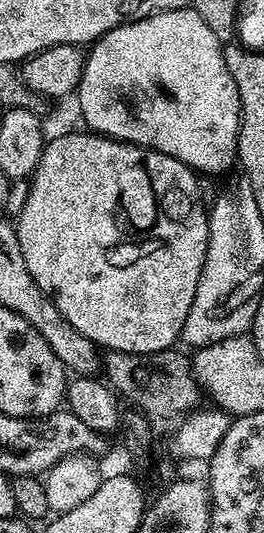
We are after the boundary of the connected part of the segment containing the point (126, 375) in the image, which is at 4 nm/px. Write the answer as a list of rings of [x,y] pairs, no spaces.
[[[171,348],[155,354],[129,354],[107,350],[104,354],[105,381],[115,394],[125,401],[127,398],[134,405],[131,407],[137,408],[151,419],[177,419],[185,416],[199,409],[198,401],[201,400],[203,391],[194,379],[191,359],[176,351],[177,349]]]

